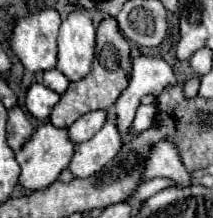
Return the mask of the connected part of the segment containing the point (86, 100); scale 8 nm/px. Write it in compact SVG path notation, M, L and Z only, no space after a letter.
M105 17L97 27L97 51L95 51L95 61L93 61L91 73L85 79L69 85L69 89L61 95L59 103L53 107L53 113L51 113L49 121L57 127L69 127L81 115L85 115L89 111L109 109L129 83L129 77L131 77L129 55L131 55L131 47L127 43L127 39L123 37L123 33L119 31L117 19L115 17Z

